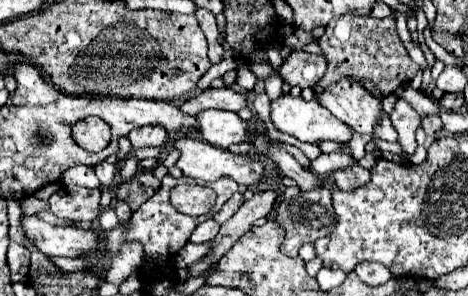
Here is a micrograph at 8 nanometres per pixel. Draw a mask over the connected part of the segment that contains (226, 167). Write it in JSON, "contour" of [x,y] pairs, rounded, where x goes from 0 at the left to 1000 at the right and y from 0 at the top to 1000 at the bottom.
{"contour":[[[380,466],[372,486],[385,507],[385,541],[380,541],[376,561],[393,581],[393,595],[427,601],[436,615],[457,615],[457,608],[466,608],[474,595],[487,595],[500,615],[521,622],[521,628],[543,628],[564,601],[564,561],[547,527],[496,520],[491,507],[449,493],[449,486],[432,480],[432,473],[419,473],[419,466]]]}

